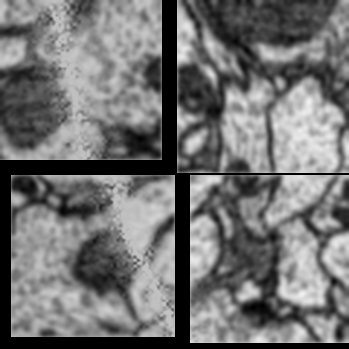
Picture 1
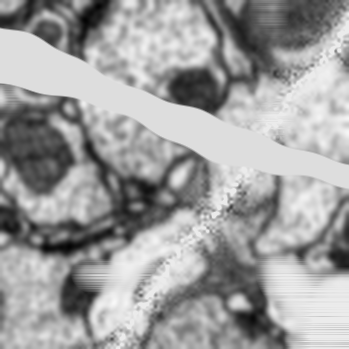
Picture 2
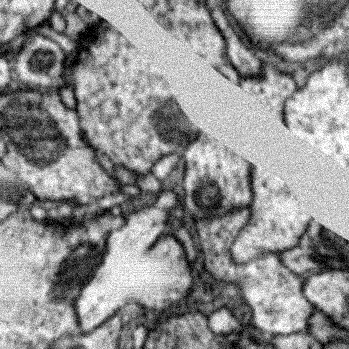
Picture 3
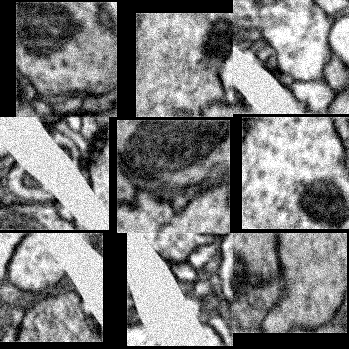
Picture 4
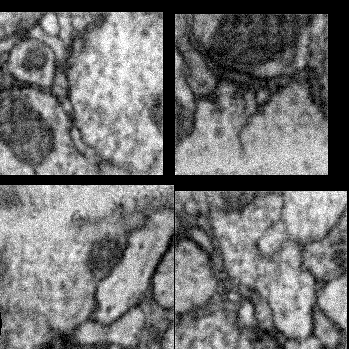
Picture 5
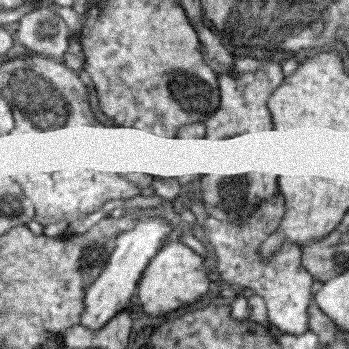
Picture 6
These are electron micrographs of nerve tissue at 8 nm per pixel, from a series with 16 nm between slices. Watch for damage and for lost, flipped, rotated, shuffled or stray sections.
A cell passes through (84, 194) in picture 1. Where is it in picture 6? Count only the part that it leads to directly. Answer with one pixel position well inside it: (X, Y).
(56, 230)

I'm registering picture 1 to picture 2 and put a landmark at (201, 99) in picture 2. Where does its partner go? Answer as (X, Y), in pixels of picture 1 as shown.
(200, 98)

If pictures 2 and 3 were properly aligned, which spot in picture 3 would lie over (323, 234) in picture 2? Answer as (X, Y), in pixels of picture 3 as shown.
(299, 240)

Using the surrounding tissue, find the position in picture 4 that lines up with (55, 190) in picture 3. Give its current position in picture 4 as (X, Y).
(62, 82)

